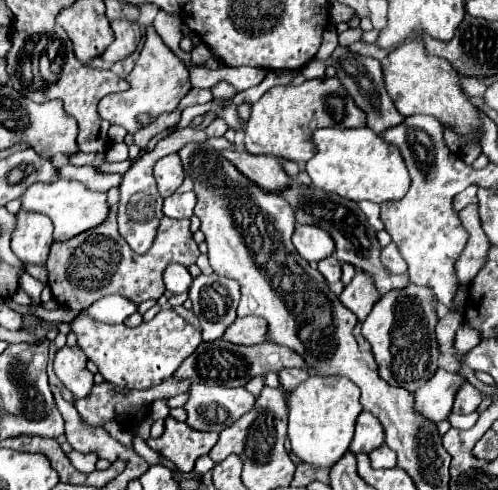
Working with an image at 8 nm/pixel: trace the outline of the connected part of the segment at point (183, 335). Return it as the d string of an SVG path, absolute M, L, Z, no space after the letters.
M170 308L160 310L154 320L142 322L136 328L128 328L126 324L102 324L90 316L78 316L70 326L78 336L78 346L84 350L88 360L98 366L98 372L104 376L104 380L120 388L146 390L170 378L186 356L194 354L202 342L200 330L190 326Z

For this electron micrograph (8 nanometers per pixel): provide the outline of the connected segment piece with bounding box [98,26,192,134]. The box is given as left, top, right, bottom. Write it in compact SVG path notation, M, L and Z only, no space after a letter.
M150 26L146 30L146 42L144 48L138 56L138 62L134 66L134 70L126 76L130 88L126 92L120 94L108 94L106 98L102 98L102 102L98 104L98 114L108 120L110 124L118 124L124 126L130 134L140 130L140 124L136 120L138 114L146 112L152 114L154 118L164 114L164 112L172 112L174 108L178 108L178 102L182 100L182 96L186 96L186 92L192 88L190 86L190 76L188 76L188 68L182 64L182 60L162 42L162 38L156 34L154 26Z

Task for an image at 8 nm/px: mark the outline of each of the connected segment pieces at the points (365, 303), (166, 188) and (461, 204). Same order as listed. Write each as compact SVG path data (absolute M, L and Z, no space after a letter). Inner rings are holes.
M356 274L340 294L340 300L348 310L356 314L358 322L364 322L374 304L380 300L380 294L374 290L374 286L370 286L370 278L366 278L366 274Z
M170 154L170 156L160 158L154 164L154 178L158 184L158 194L162 198L172 196L184 180L184 170L182 170L182 162L180 162L178 154Z
M468 186L464 192L460 192L456 198L454 198L454 210L462 210L466 208L468 204L476 204L478 198L476 198L476 192L478 192L478 186Z

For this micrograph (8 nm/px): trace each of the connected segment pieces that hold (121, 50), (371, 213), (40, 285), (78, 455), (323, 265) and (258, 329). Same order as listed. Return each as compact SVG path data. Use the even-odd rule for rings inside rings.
M112 20L110 26L114 30L114 42L106 48L106 52L102 54L102 60L118 62L128 58L136 50L142 38L142 32L140 32L140 26L132 20Z
M358 202L358 206L360 206L360 210L366 214L368 222L372 224L372 228L374 228L376 232L384 230L382 220L380 220L380 206L378 206L378 204L372 204L372 202Z
M28 272L22 274L20 278L20 288L34 300L34 304L40 304L40 292L44 290L44 282L32 278Z
M72 450L72 452L68 452L66 456L68 456L68 460L72 462L72 466L74 466L76 470L84 472L84 474L94 472L94 468L96 468L96 460L98 460L98 454L96 454L96 452L86 452L86 454L82 454L82 452Z
M334 256L324 258L322 262L318 262L318 270L322 272L322 276L324 276L330 284L338 282L338 280L340 280L340 276L342 276L342 266L340 266L338 258L334 258Z
M260 316L236 318L234 326L230 326L230 330L226 330L222 338L232 344L242 344L242 346L262 344L268 340L268 322Z

